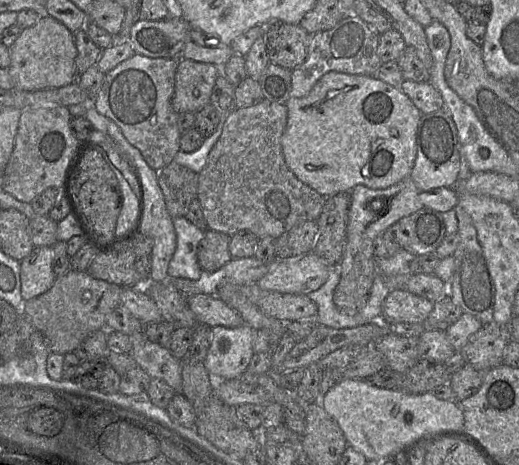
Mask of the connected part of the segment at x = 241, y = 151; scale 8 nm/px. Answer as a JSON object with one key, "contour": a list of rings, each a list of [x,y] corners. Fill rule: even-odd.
{"contour":[[[263,99],[256,105],[246,107],[246,108],[235,108],[230,112],[224,122],[222,133],[215,143],[209,155],[207,157],[206,164],[204,168],[198,173],[198,191],[197,191],[197,200],[199,200],[204,218],[206,220],[208,230],[213,230],[221,232],[232,236],[241,230],[249,230],[254,233],[259,239],[270,236],[275,239],[278,239],[282,234],[289,231],[296,225],[299,225],[305,221],[317,221],[323,206],[326,202],[326,197],[322,196],[314,189],[310,188],[308,185],[301,182],[293,172],[288,168],[281,146],[281,138],[285,131],[287,125],[287,108],[285,104],[279,104],[267,99]]]}

